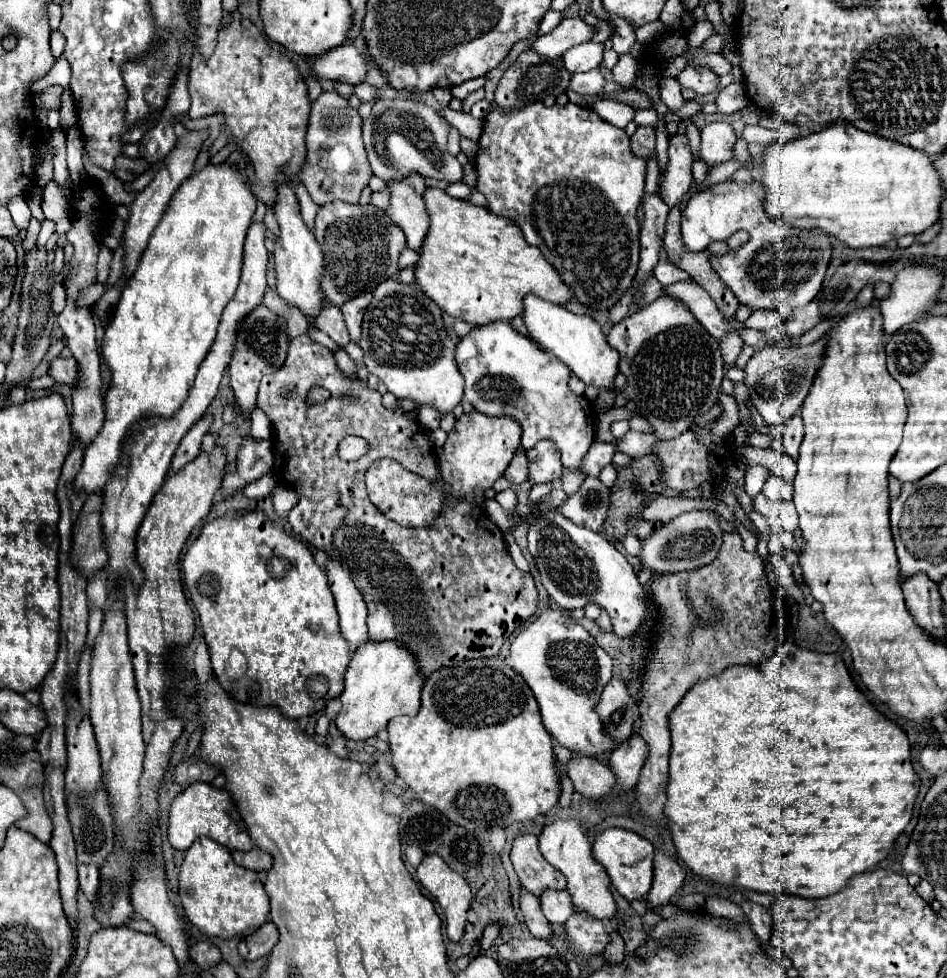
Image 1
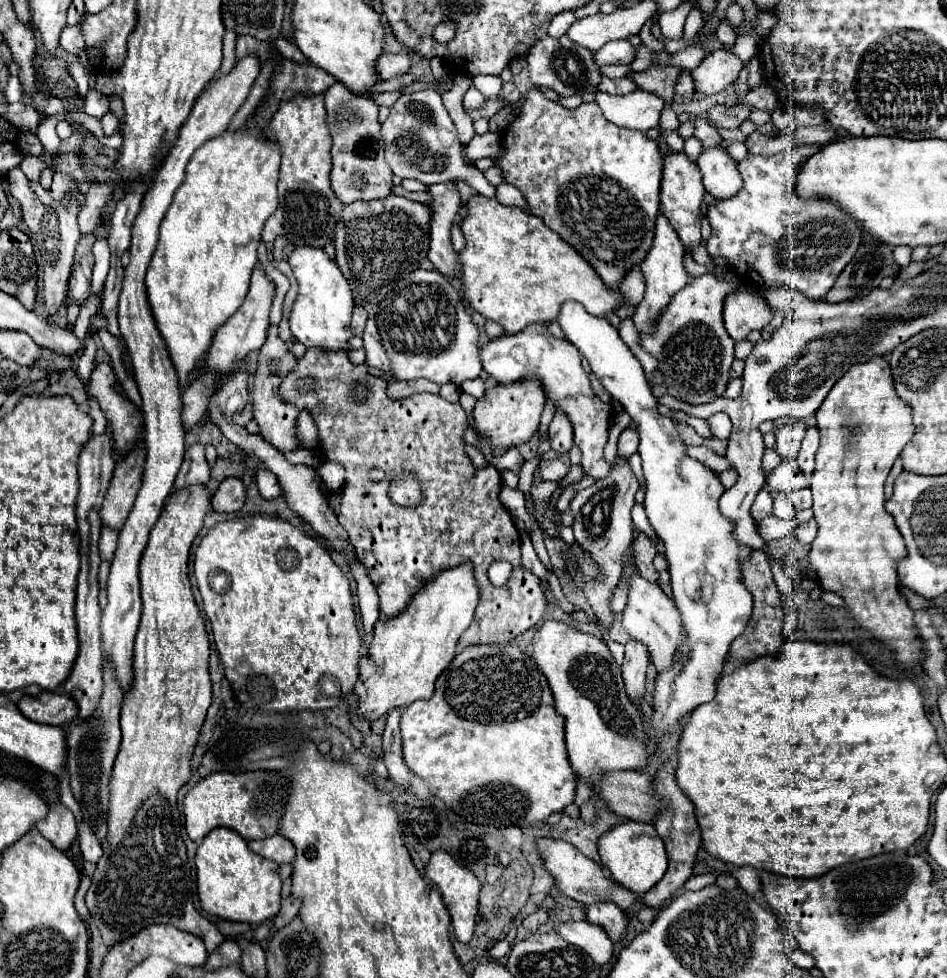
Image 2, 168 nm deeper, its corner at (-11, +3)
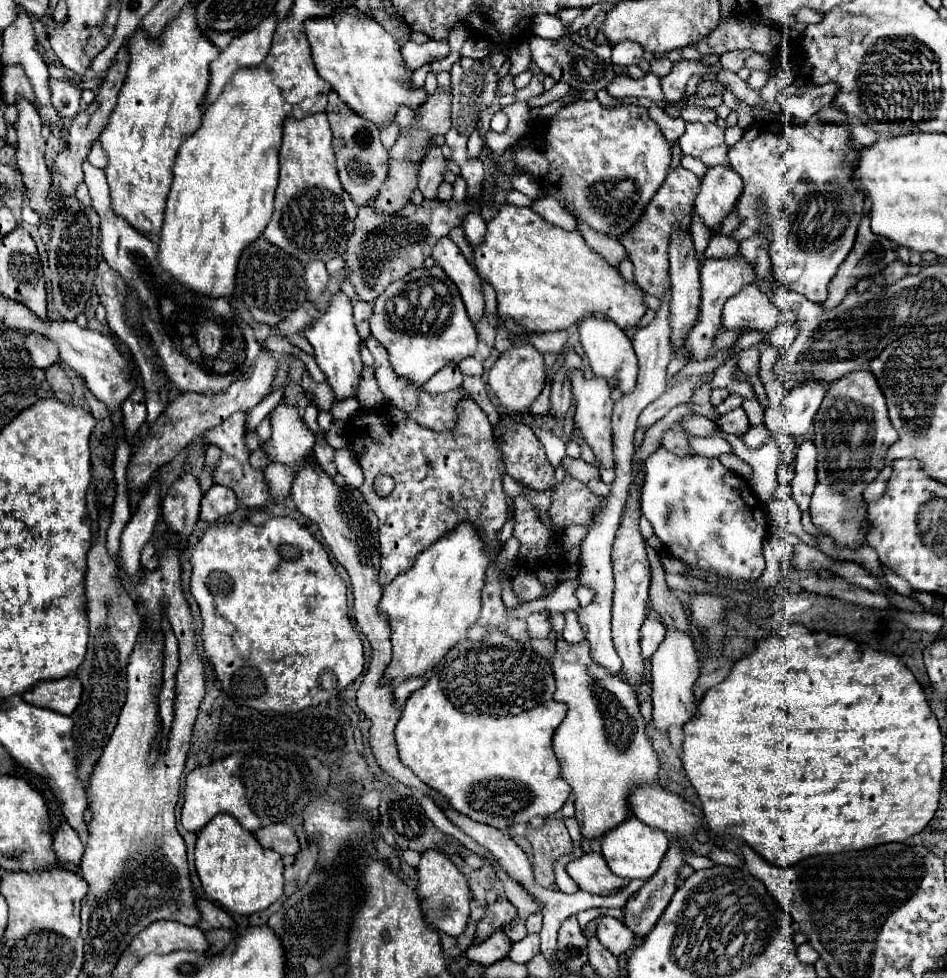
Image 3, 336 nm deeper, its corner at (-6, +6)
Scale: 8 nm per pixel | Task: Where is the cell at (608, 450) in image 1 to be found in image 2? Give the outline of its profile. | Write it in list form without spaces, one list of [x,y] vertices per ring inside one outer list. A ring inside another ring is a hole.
[[[626,428],[620,438],[618,438],[618,458],[626,460],[630,458],[638,448],[638,434],[634,432],[634,428]]]

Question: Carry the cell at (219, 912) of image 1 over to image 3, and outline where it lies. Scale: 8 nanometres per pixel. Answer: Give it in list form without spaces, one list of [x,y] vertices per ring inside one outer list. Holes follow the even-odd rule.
[[[229,813],[215,815],[201,829],[195,845],[195,867],[207,897],[219,907],[239,915],[263,911],[283,895],[283,857],[261,847],[255,835],[243,829]]]

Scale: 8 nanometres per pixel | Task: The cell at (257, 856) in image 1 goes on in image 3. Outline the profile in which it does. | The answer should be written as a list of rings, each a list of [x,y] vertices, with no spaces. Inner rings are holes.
[[[275,823],[275,825],[269,825],[265,829],[259,829],[255,833],[255,837],[263,847],[273,849],[281,855],[295,855],[299,851],[297,833],[287,823]]]

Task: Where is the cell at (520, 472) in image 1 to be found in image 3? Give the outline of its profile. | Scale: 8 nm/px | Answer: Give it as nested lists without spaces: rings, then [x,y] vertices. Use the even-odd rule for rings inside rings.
[[[565,457],[561,463],[563,463],[565,471],[567,471],[571,477],[575,477],[575,479],[579,479],[579,481],[583,481],[583,483],[589,483],[589,481],[593,481],[593,479],[601,479],[599,467],[597,467],[597,465],[591,465],[591,463],[585,463],[583,459]]]

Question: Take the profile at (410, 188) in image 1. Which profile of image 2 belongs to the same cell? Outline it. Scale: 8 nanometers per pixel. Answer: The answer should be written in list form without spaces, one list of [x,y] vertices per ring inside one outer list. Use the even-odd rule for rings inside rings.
[[[454,182],[446,184],[432,184],[426,188],[432,196],[426,206],[430,208],[430,250],[428,258],[438,268],[438,272],[450,276],[450,268],[458,264],[458,254],[452,250],[450,244],[450,228],[456,220],[460,210],[460,194]]]

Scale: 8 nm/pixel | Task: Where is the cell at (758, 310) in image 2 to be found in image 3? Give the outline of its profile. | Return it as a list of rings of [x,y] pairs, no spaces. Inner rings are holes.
[[[755,283],[727,299],[721,315],[725,329],[775,329],[779,321],[779,309],[771,303]]]

